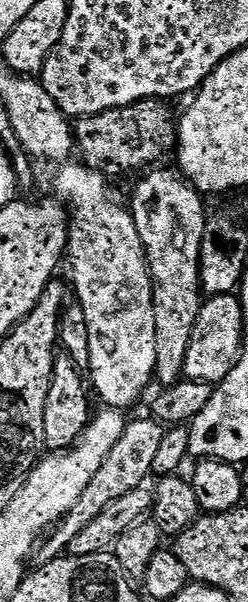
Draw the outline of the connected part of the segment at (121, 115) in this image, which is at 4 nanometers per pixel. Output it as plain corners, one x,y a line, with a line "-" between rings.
144,99
140,103
77,118
74,147
84,166
112,176
119,171
136,171
158,162
167,151
169,154
173,150
176,141
178,119
175,114
172,116
168,106
159,99

